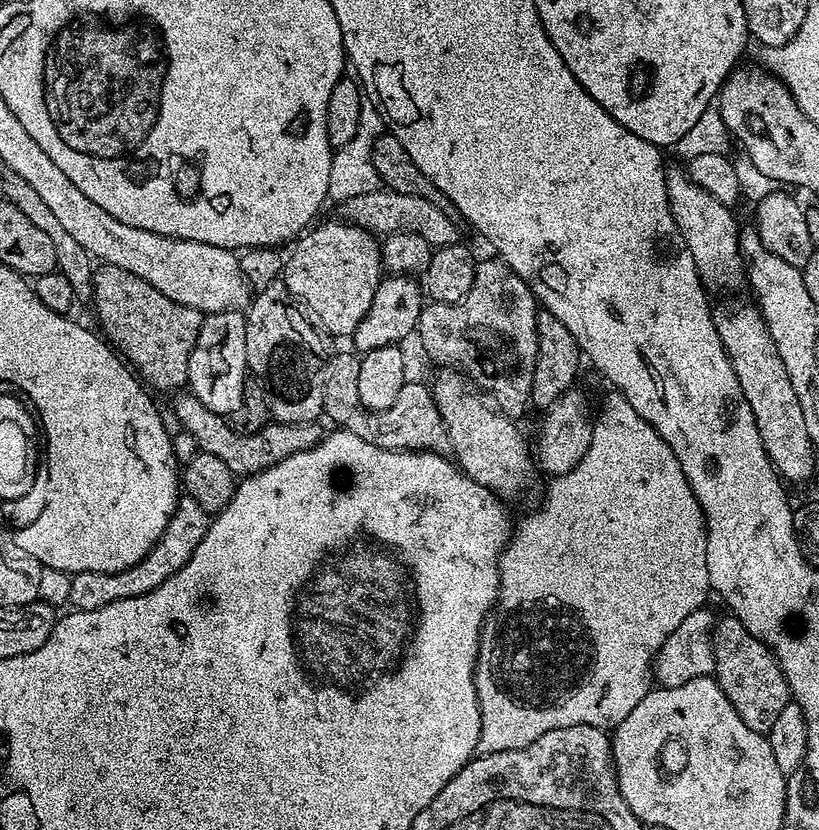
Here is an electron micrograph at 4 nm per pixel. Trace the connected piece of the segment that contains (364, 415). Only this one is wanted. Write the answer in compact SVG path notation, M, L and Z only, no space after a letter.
M406 382L398 393L398 399L386 410L381 412L361 411L359 416L352 419L351 431L359 434L363 440L370 442L379 448L394 450L395 452L440 452L448 443L448 431L442 420L442 414L438 414L438 406L434 402L429 385L412 384Z

